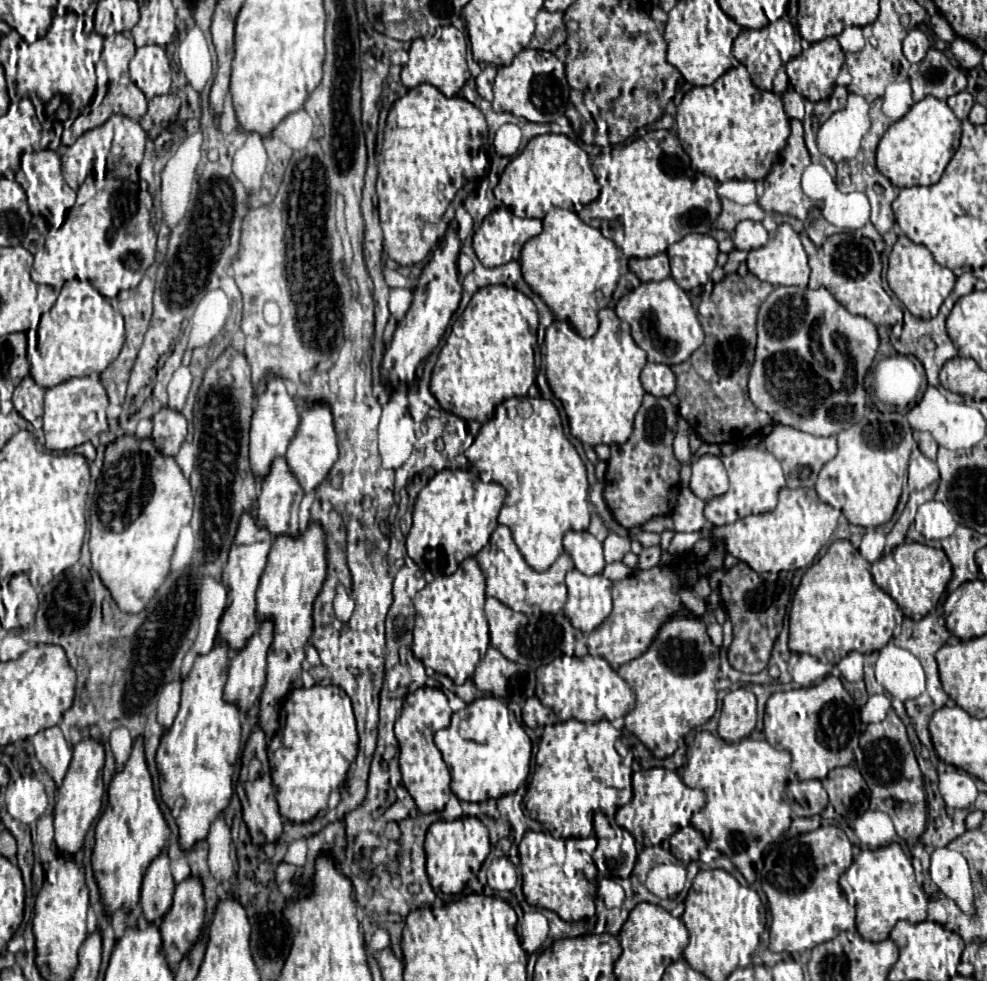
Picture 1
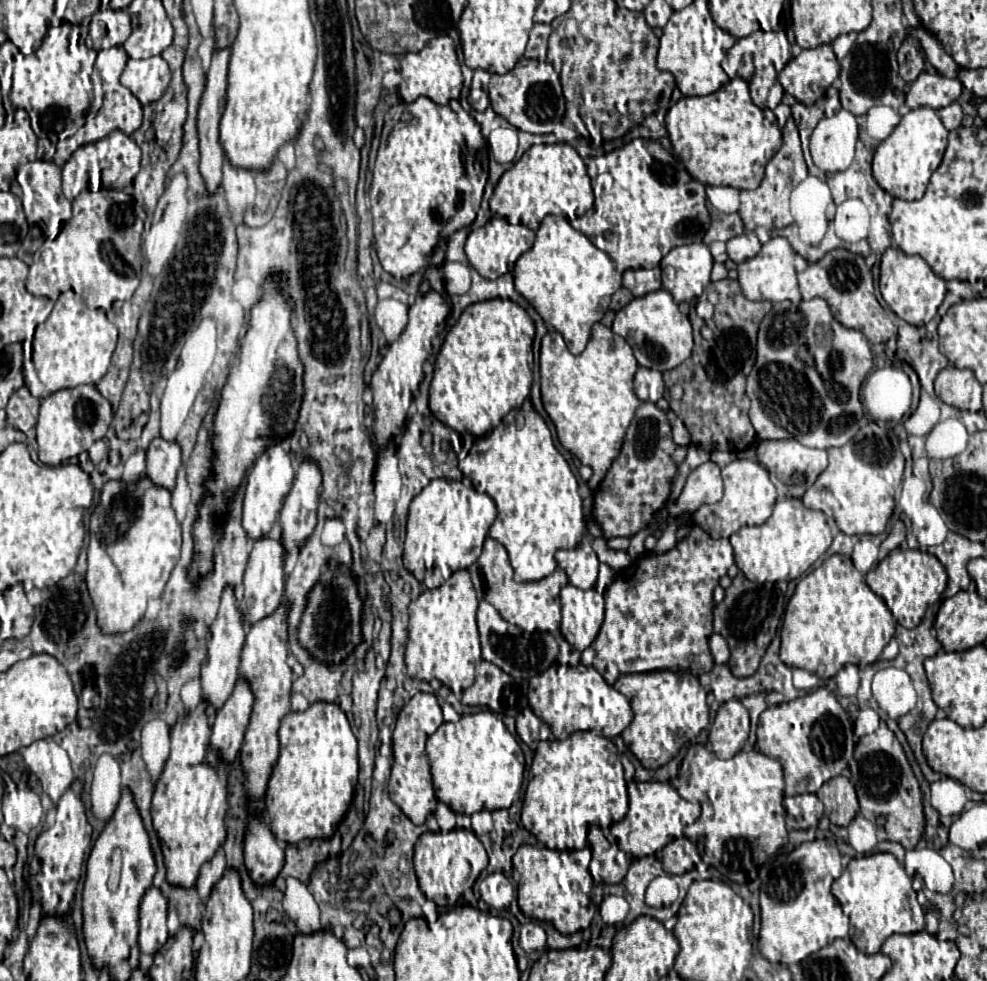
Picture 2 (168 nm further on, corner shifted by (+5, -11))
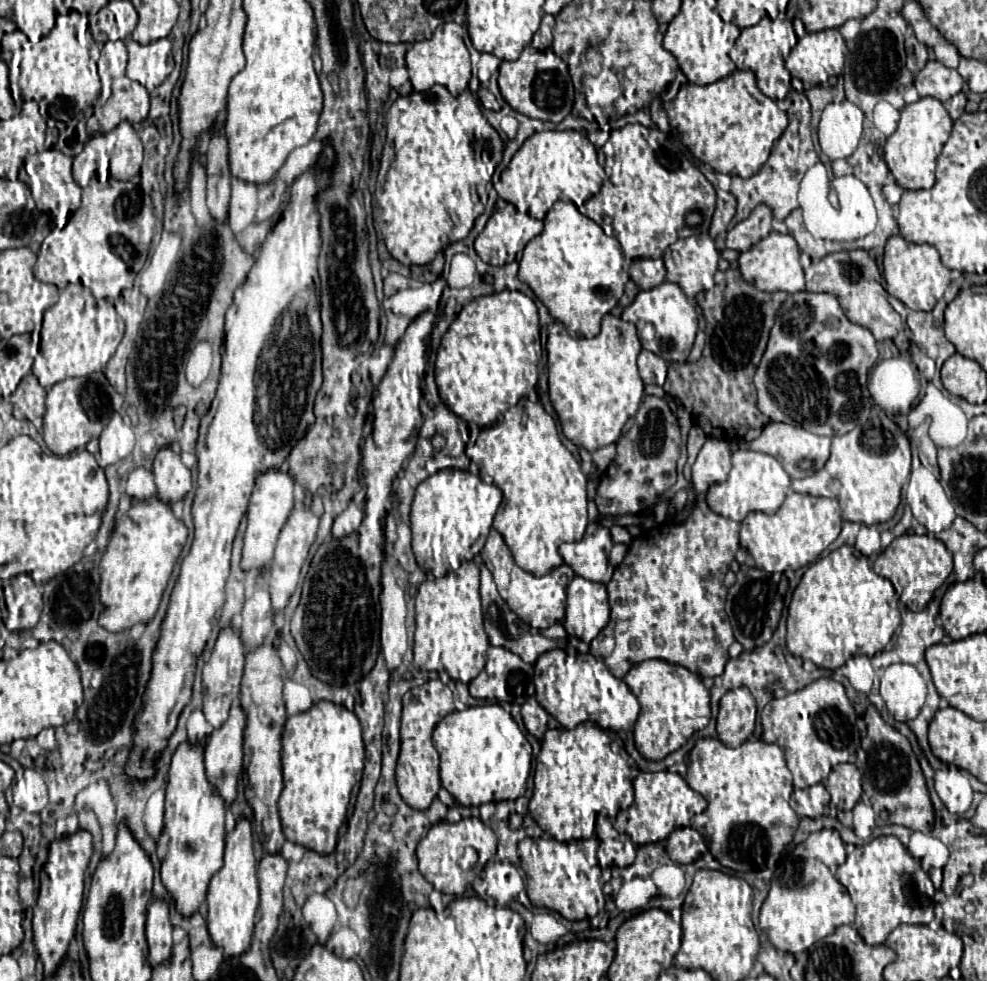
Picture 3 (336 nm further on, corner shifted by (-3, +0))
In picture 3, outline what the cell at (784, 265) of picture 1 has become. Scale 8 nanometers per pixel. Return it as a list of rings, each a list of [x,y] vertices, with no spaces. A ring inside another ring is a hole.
[[[775,230],[767,238],[759,240],[759,244],[751,246],[739,256],[739,272],[749,284],[755,284],[755,288],[763,292],[785,290],[789,294],[795,294],[795,292],[805,290],[805,278],[803,278],[803,268],[799,264],[797,242],[793,236],[781,234]]]

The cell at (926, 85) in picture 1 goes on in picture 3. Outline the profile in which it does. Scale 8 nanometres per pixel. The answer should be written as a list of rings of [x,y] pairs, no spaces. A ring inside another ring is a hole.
[[[929,60],[925,68],[915,76],[915,88],[919,96],[931,96],[941,102],[961,92],[963,78],[957,70],[943,66],[937,60]]]

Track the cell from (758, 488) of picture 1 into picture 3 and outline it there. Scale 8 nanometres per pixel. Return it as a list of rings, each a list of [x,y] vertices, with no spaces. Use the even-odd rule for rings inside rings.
[[[739,448],[733,452],[733,468],[727,476],[725,482],[721,484],[711,484],[707,490],[707,504],[715,514],[721,514],[731,520],[743,520],[749,512],[765,512],[765,514],[775,514],[787,492],[789,492],[791,480],[783,466],[773,458],[763,452],[753,452],[747,448]]]

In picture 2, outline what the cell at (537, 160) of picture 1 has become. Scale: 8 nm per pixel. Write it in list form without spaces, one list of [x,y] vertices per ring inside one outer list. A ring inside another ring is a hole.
[[[555,143],[555,145],[533,145],[529,151],[523,153],[523,157],[507,169],[489,201],[490,210],[501,217],[505,217],[509,223],[531,227],[533,231],[539,227],[545,215],[565,215],[567,219],[577,219],[585,211],[593,207],[593,189],[589,183],[589,175],[585,169],[583,159],[577,155],[577,151],[567,143]]]

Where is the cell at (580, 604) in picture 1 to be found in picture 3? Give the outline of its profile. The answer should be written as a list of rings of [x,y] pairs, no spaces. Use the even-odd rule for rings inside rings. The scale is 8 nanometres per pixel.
[[[575,576],[567,586],[567,614],[563,626],[568,636],[591,642],[607,622],[609,600],[605,584]]]

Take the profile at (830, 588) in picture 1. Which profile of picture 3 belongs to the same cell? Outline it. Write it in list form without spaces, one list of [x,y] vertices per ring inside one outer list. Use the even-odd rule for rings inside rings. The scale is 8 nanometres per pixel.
[[[841,546],[831,554],[819,558],[815,564],[811,564],[805,570],[799,586],[795,588],[791,604],[788,606],[786,649],[795,658],[811,660],[819,668],[827,670],[837,670],[849,660],[849,656],[855,654],[865,654],[871,658],[887,646],[897,626],[901,624],[897,602],[899,596],[893,584],[887,578],[875,574],[869,566],[869,560],[859,550],[855,550],[853,546]]]

